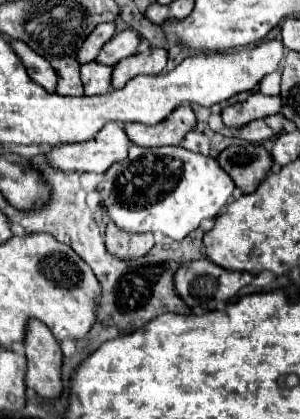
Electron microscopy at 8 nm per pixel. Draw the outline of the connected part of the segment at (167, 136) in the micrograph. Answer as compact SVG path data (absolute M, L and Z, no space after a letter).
M179 106L179 110L173 110L169 118L155 126L143 126L143 124L125 124L125 132L131 138L133 144L155 148L155 146L167 146L167 144L181 144L187 132L191 132L197 124L197 118L191 110L191 106Z

